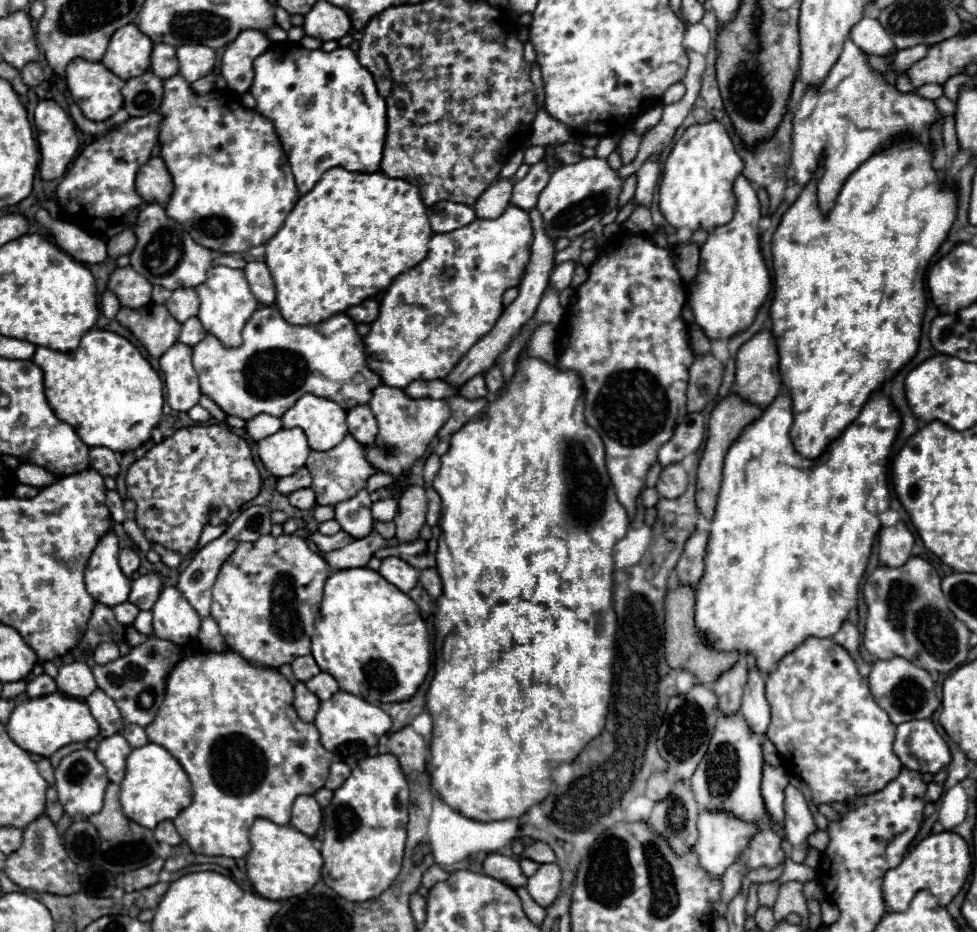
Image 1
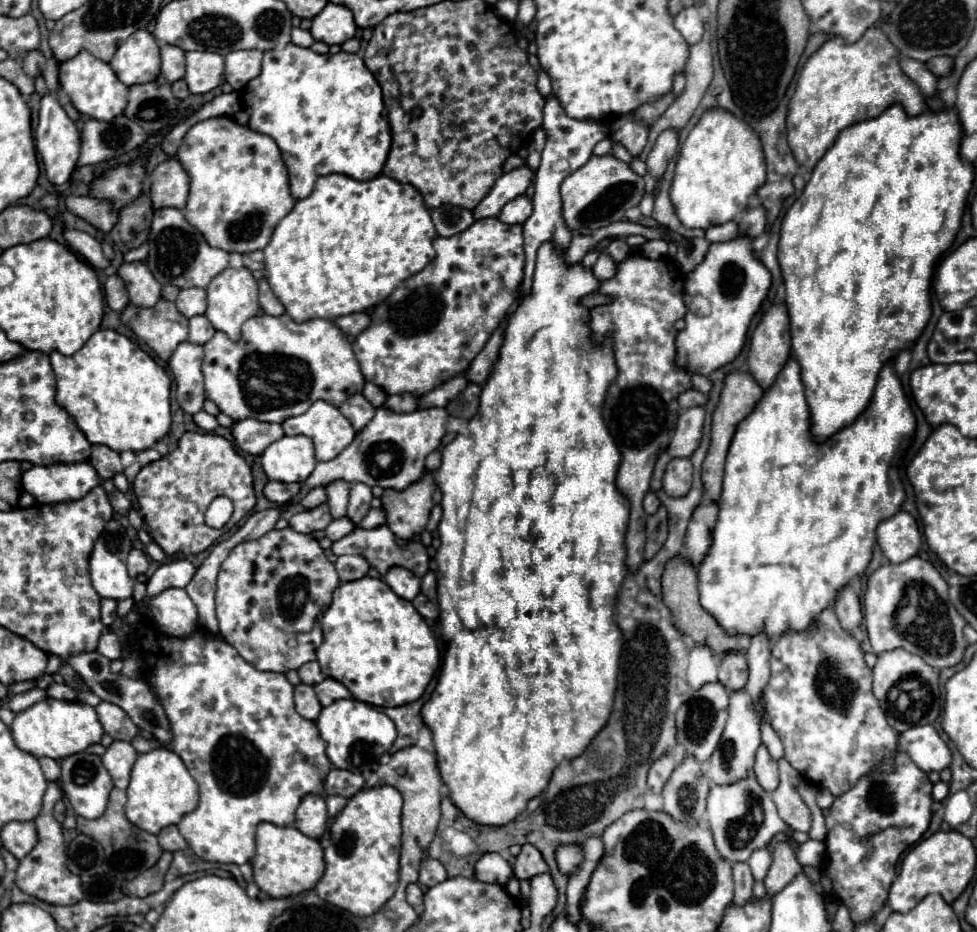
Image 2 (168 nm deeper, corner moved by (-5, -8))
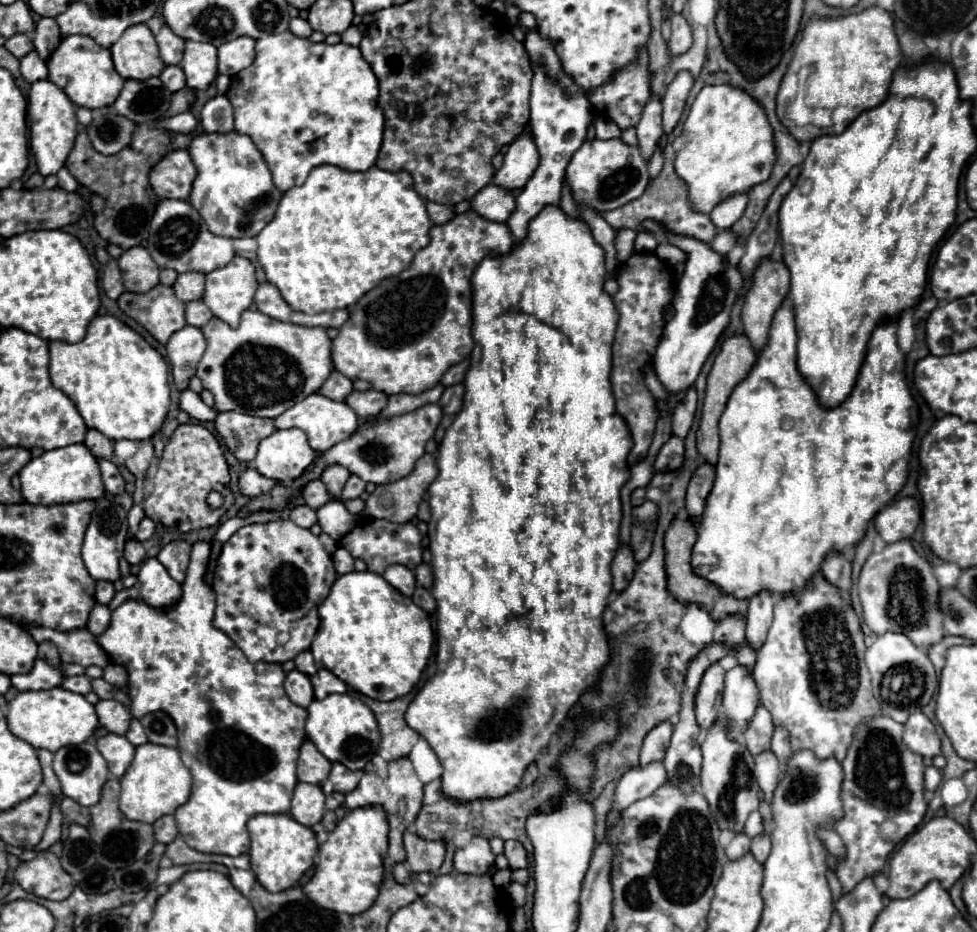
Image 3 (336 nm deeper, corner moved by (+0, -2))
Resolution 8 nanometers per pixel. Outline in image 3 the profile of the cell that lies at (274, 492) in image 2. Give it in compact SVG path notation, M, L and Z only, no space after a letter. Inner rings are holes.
M247 468L241 476L239 476L239 492L243 496L249 496L249 498L255 498L257 494L265 494L269 492L277 482L273 482L271 478L265 478L261 474L257 474L257 470L253 468Z

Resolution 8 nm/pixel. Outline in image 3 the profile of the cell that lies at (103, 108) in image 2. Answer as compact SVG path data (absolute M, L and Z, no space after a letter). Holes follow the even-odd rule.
M81 34L63 38L59 42L59 46L53 50L53 54L49 56L47 68L49 68L47 80L61 86L61 90L69 96L69 100L73 104L91 108L91 110L111 106L117 100L117 96L123 88L123 82L125 82L113 66L111 52L103 46L97 46L97 42L93 38L81 36Z

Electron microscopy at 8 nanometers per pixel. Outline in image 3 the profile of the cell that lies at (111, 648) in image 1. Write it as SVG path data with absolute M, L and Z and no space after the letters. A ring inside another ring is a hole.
M95 602L95 606L93 606L91 612L89 612L87 628L89 628L89 632L91 632L93 636L97 636L97 634L101 634L101 632L109 626L109 620L111 620L111 610L109 610L109 606Z

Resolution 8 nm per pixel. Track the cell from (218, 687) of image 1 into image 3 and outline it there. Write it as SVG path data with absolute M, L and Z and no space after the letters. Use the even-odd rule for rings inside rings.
M209 542L193 544L187 576L181 584L183 594L171 608L157 610L141 600L125 600L113 610L111 622L107 630L97 636L97 642L109 654L111 662L123 666L129 674L127 692L131 698L131 715L141 719L147 713L163 710L177 726L179 752L193 774L193 792L175 812L179 834L199 852L239 856L249 850L245 824L251 816L289 812L297 784L295 768L305 738L303 726L307 710L293 704L285 694L285 672L281 664L251 664L243 650L233 646L233 640L213 626L215 592L205 582L209 548Z

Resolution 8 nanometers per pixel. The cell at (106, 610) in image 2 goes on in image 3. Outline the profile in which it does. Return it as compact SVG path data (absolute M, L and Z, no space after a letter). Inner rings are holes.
M99 580L97 586L95 586L95 600L101 602L101 604L109 604L111 598L115 594L115 588L113 588L113 582L107 582L107 580Z

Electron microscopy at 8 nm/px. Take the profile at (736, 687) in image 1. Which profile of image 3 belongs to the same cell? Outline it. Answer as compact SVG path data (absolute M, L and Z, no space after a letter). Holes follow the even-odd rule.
M729 614L717 622L715 642L725 642L727 646L737 646L745 642L745 618L741 614Z

